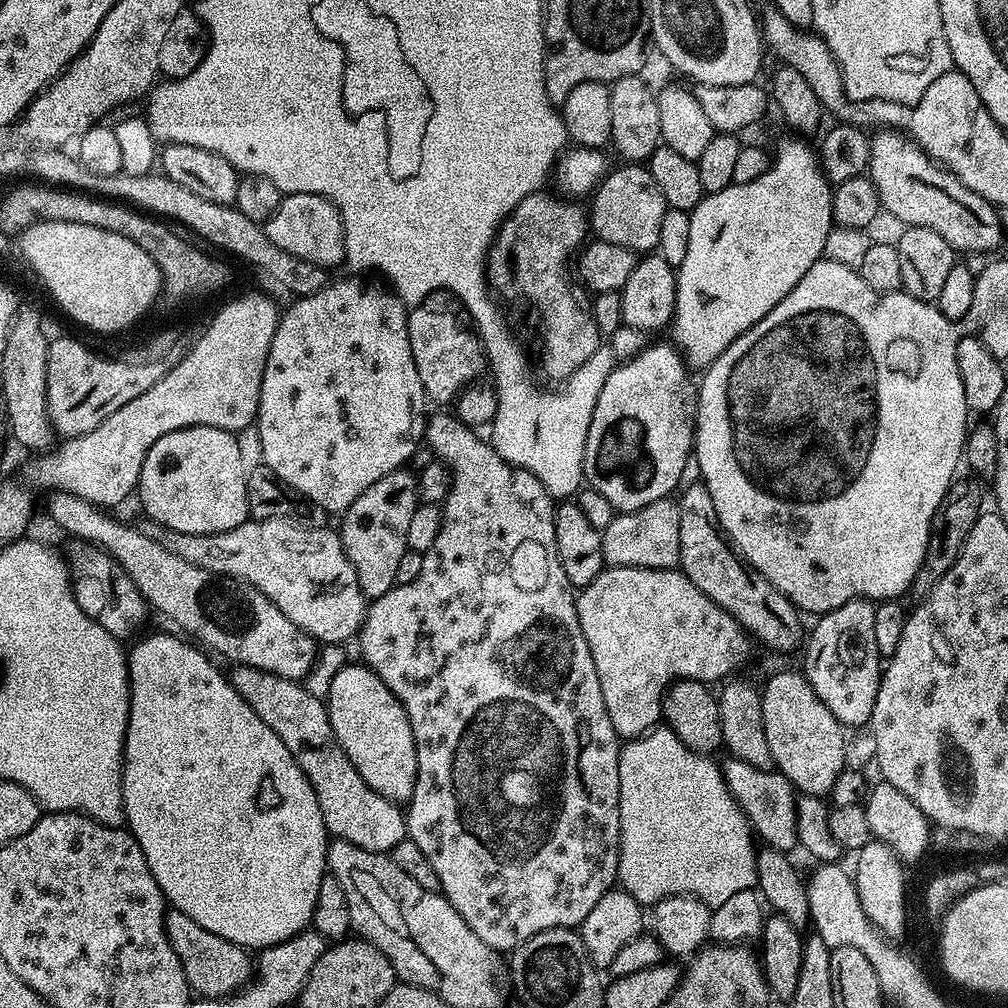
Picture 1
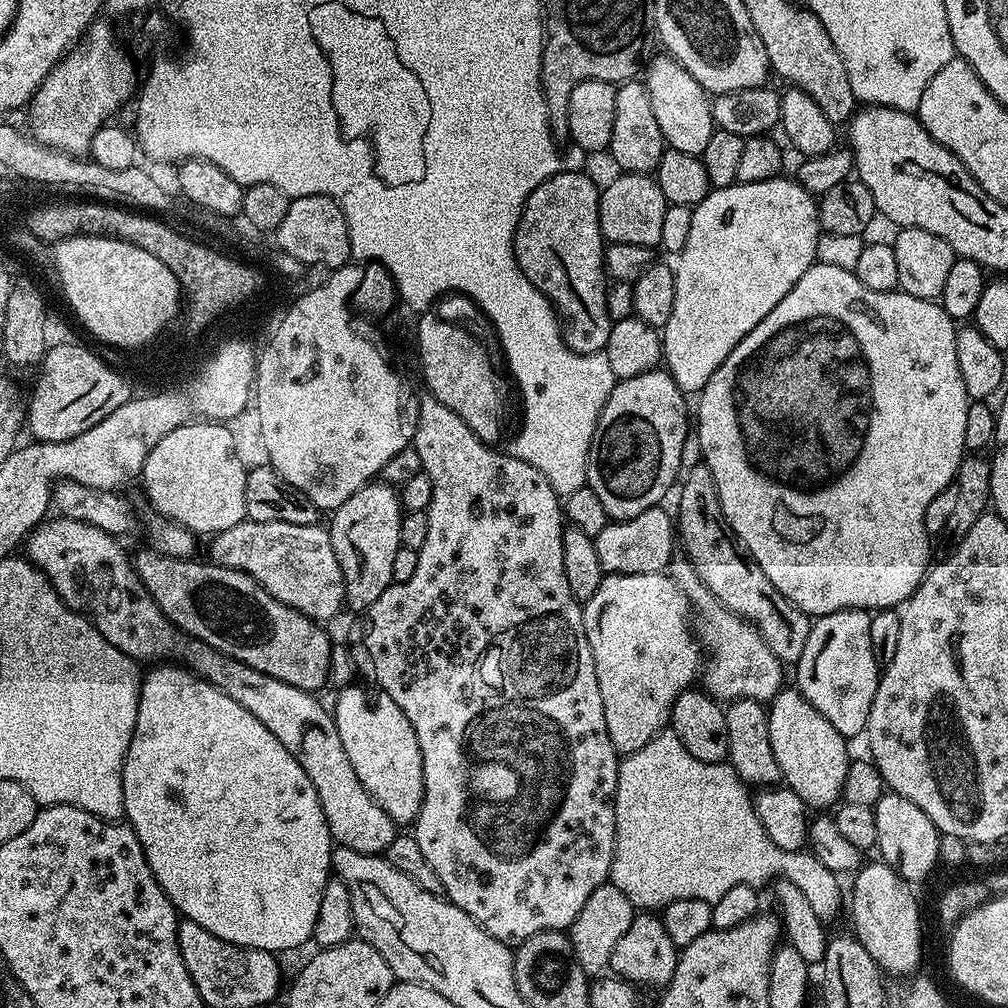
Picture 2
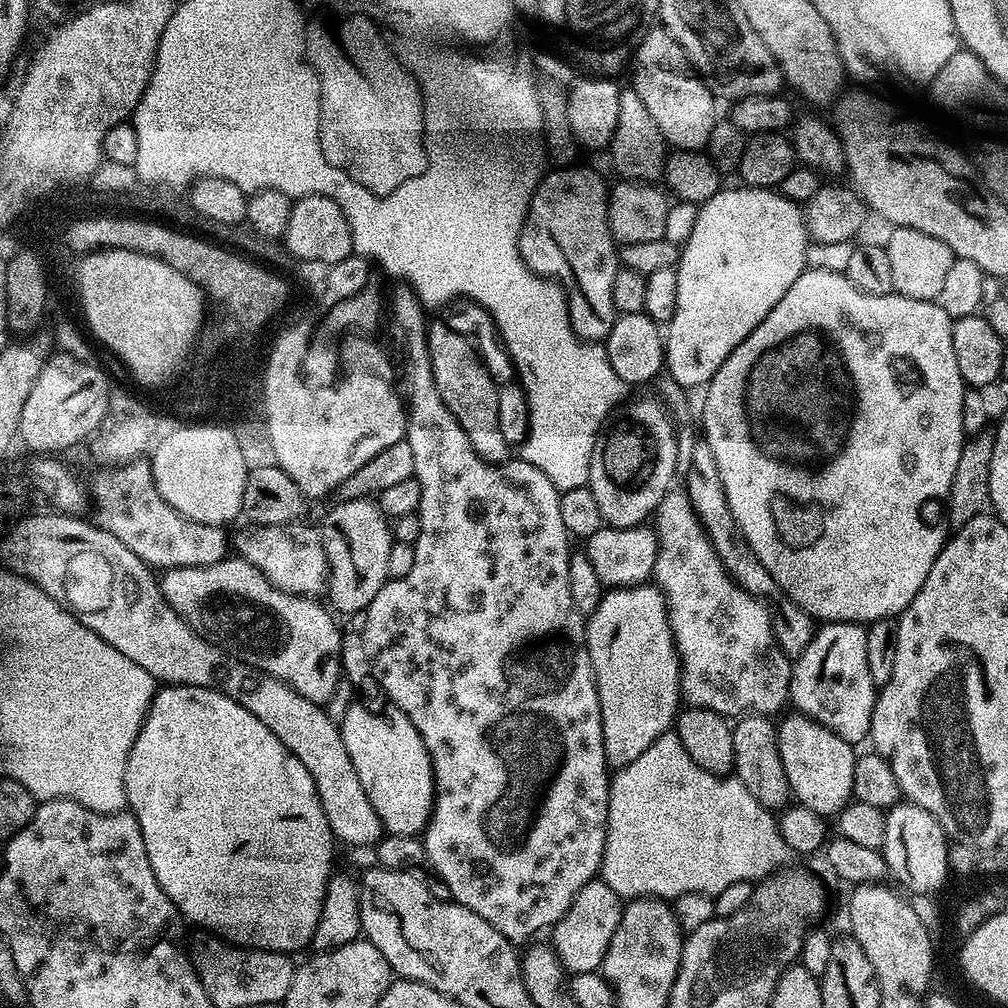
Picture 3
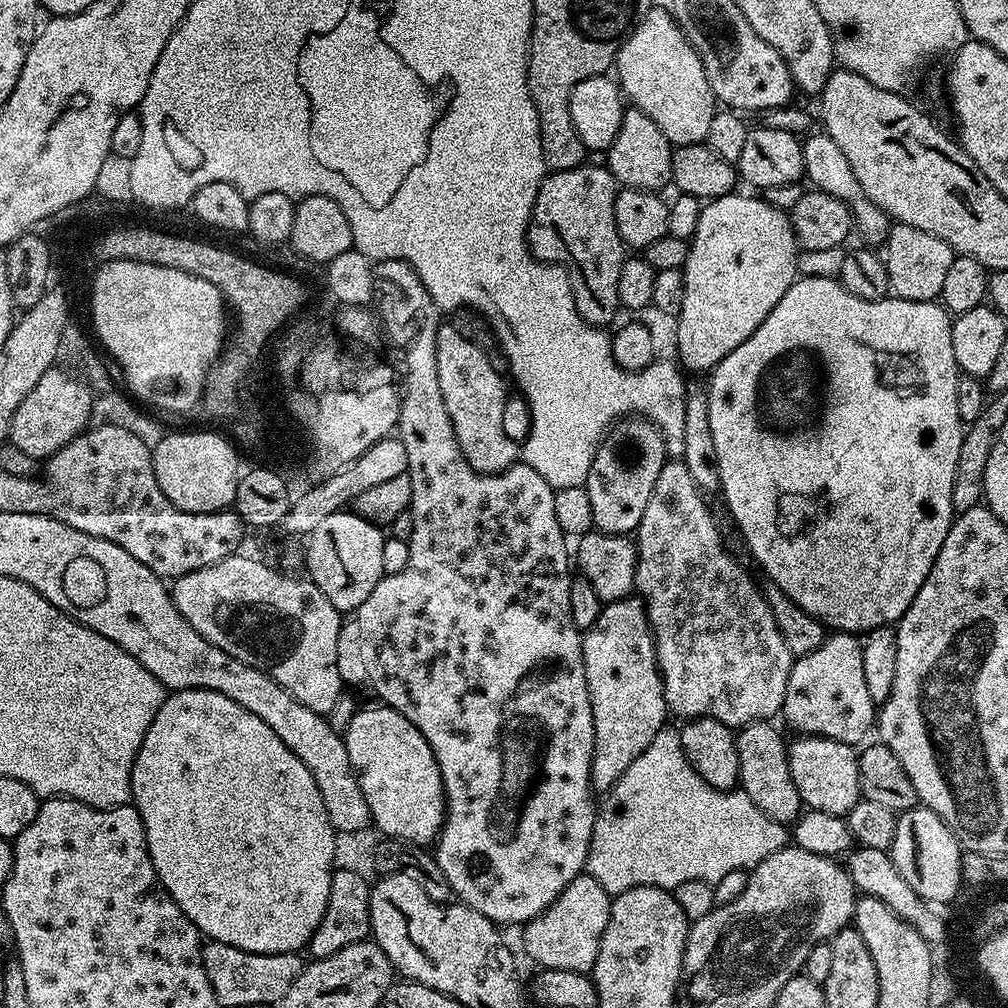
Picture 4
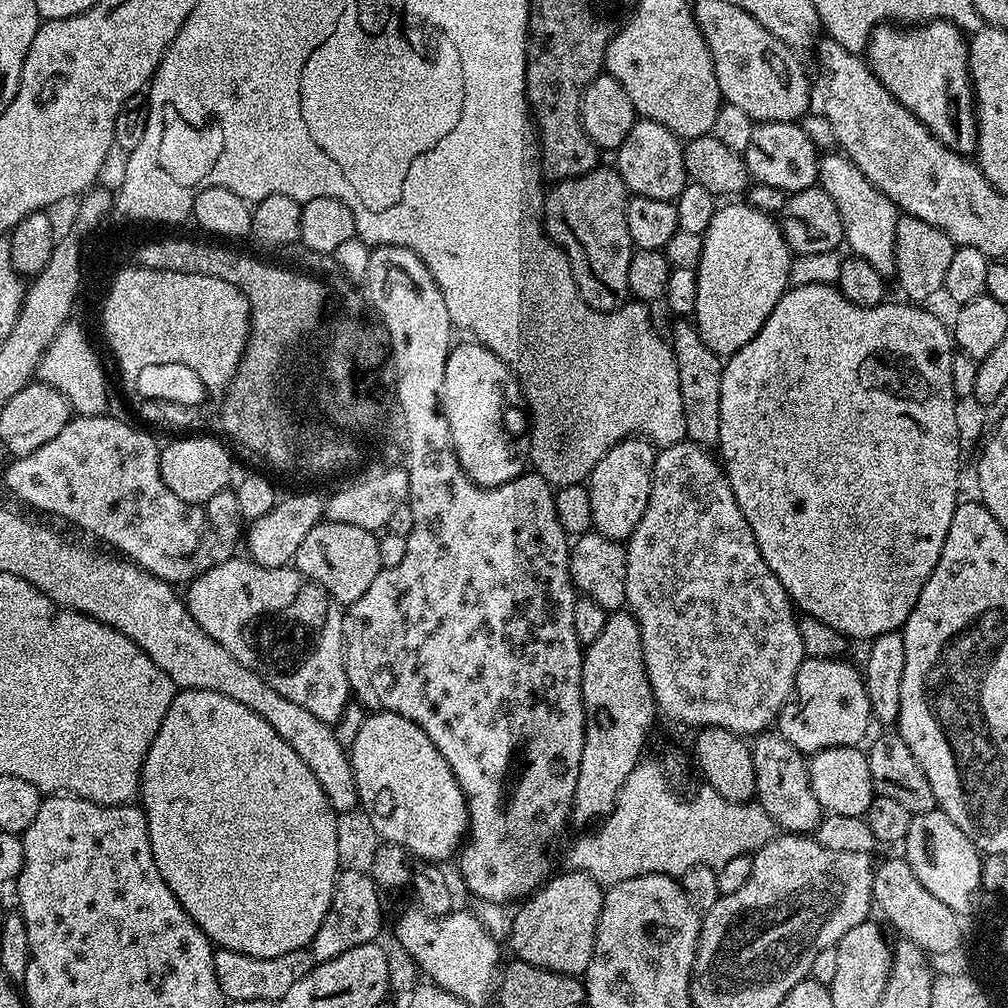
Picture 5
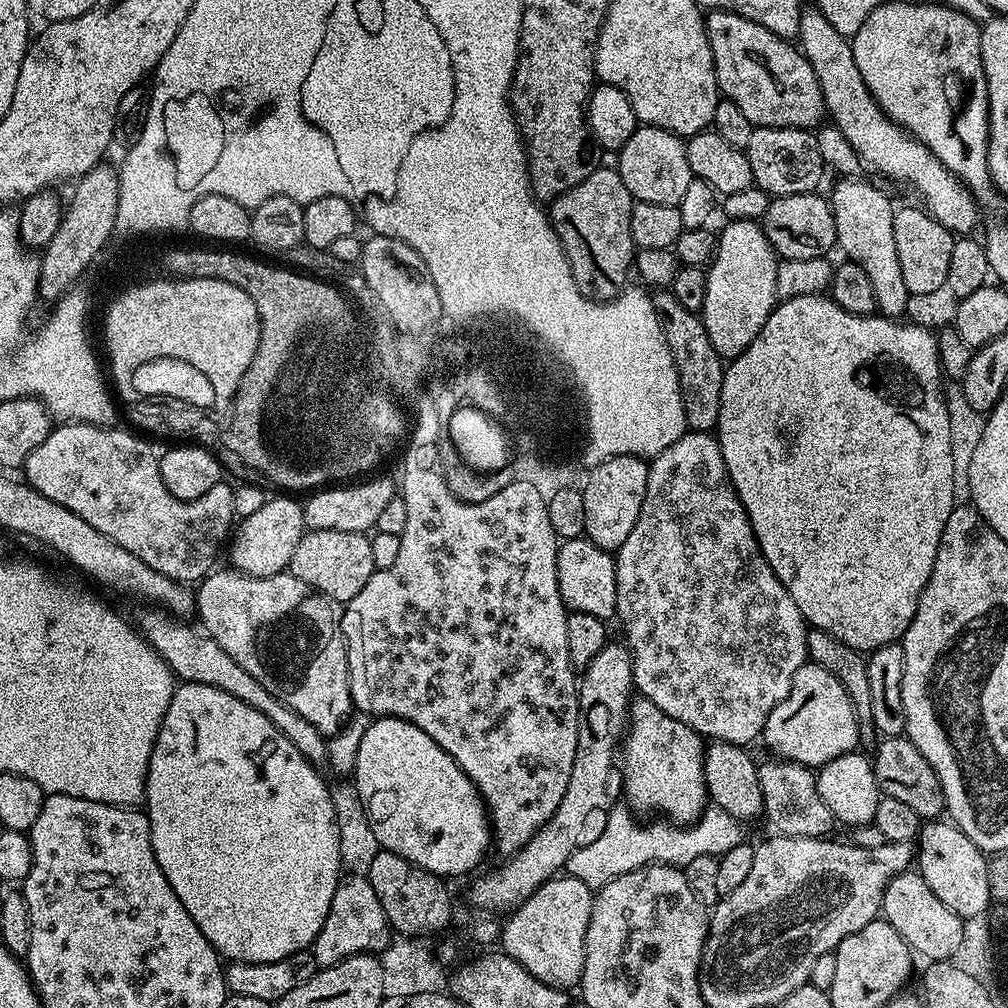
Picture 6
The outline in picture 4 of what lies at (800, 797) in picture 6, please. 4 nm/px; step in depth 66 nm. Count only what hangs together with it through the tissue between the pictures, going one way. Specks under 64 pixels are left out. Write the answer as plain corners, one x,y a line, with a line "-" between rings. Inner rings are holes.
759,720
756,724
739,729
736,737
739,787
750,798
750,802
762,810
762,814
769,816
776,824
788,826
801,815
802,801
794,786
794,778
790,778
786,739
774,725
767,720

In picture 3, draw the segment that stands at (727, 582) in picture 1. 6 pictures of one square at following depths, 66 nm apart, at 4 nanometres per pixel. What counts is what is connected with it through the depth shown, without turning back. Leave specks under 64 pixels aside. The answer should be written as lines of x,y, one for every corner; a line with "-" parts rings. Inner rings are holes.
697,439
690,457
690,470
683,473
682,480
684,480
683,491
687,492
690,506
699,518
700,525
704,528
722,566
731,574
739,588
749,592
755,600
759,600
768,609
772,616
772,629
781,650
789,658
800,656
802,650
806,650
809,642
816,637
817,621
782,591
778,582
774,582
770,570
762,566
762,562
746,542
734,514
730,514
730,506
726,502
726,490
722,486
722,474
718,474
718,462
714,462
714,454
704,439

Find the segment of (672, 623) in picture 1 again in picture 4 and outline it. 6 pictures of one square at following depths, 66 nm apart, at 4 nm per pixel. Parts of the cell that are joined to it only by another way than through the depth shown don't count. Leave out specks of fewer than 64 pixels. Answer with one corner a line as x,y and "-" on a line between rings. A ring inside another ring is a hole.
639,599
605,603
594,626
587,628
582,639
586,686
594,714
592,787
597,793
607,794
630,762
654,742
670,713
660,667
656,665
656,639
652,637
647,611

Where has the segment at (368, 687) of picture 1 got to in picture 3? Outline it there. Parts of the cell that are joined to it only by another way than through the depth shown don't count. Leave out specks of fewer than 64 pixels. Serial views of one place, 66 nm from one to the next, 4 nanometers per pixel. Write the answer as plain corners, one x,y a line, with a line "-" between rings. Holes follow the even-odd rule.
353,702
339,726
342,742
346,742
346,754
350,754
350,762
354,762
358,782
362,782
370,806
374,806
378,818
384,823
385,833
419,837
432,816
436,783
430,754
410,718
391,706
367,708
360,702

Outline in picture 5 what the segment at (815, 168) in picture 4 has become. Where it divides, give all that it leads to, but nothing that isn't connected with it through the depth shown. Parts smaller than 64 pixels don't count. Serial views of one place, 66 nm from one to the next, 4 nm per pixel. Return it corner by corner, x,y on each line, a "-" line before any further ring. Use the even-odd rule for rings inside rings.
824,154
820,156
820,175
818,187
838,206
838,214
844,227
844,244
854,256
866,258
866,262
877,266
891,265
896,259
896,203
882,194
843,154

